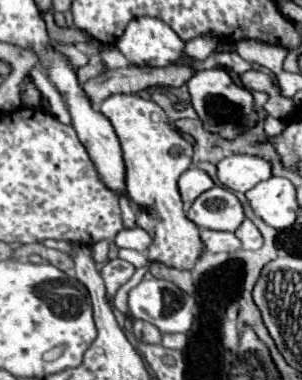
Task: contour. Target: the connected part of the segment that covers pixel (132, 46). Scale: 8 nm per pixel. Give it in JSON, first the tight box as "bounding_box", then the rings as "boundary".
{"bounding_box":[117,16,185,68],"boundary":[[[141,16],[129,22],[117,40],[121,54],[135,66],[165,68],[185,54],[185,42],[159,18]]]}

